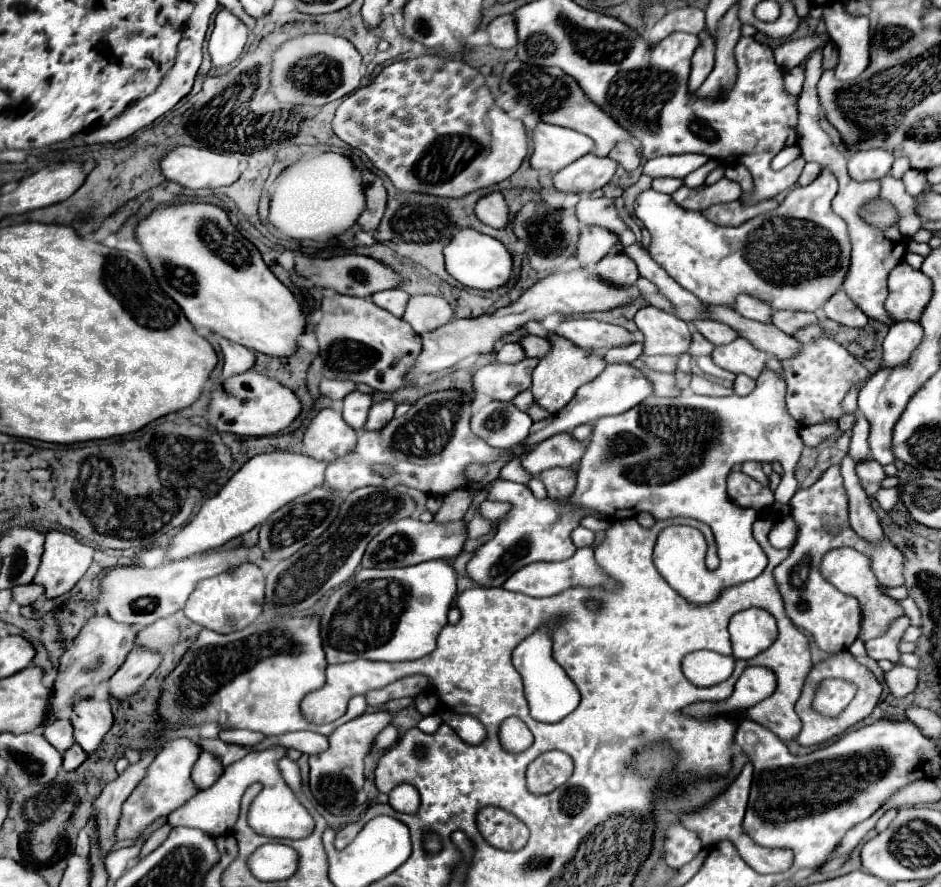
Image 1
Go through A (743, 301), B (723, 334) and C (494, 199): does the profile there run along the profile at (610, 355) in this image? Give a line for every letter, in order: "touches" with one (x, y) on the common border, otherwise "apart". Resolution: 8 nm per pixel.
A: apart
B: apart
C: apart

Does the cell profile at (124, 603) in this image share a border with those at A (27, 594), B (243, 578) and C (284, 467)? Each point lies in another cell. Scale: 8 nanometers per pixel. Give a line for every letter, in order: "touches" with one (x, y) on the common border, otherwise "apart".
A: apart
B: touches (210, 577)
C: touches (200, 553)

